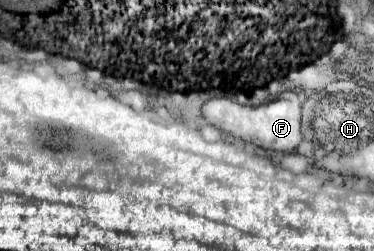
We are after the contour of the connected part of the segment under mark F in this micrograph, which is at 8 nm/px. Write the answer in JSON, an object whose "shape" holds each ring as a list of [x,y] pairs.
{"shape":[[[294,92],[280,94],[278,100],[262,106],[240,106],[226,98],[214,98],[208,100],[202,108],[202,114],[208,122],[218,126],[220,130],[242,138],[246,142],[252,142],[266,150],[278,150],[278,152],[294,152],[298,144],[304,140],[302,134],[302,98]]]}

